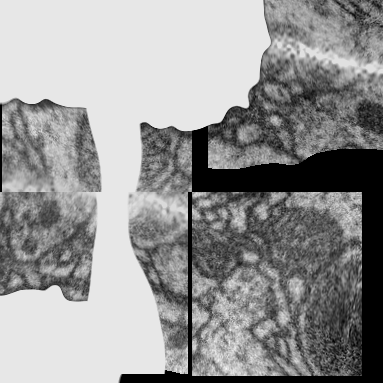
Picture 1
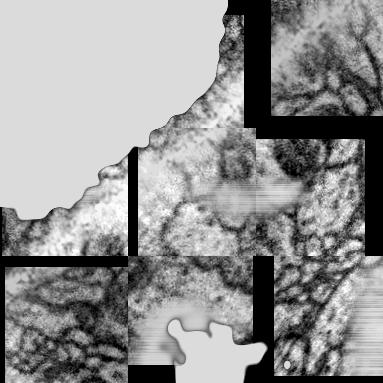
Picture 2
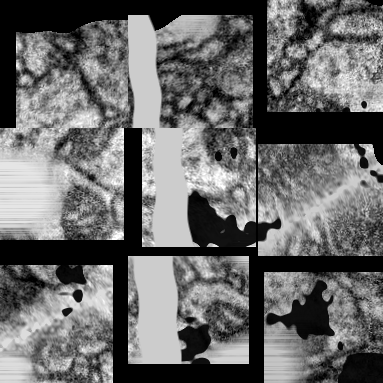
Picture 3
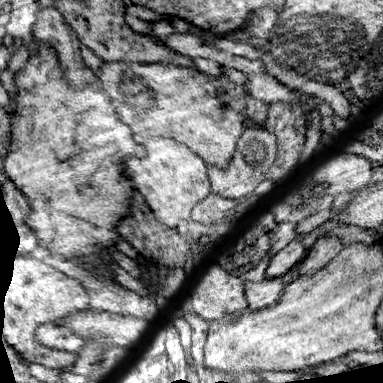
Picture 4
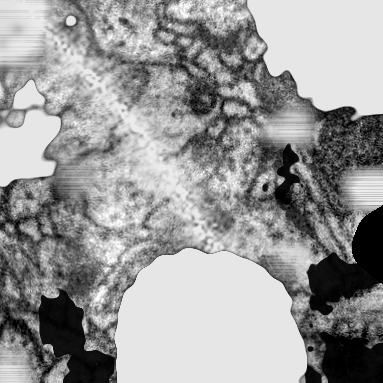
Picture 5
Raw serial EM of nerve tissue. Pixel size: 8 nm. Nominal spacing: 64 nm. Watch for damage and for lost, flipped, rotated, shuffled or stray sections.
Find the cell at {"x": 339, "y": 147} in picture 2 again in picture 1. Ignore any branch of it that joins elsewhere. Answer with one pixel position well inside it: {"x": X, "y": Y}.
{"x": 250, "y": 131}

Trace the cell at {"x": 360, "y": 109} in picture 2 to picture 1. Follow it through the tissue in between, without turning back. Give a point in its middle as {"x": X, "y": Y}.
{"x": 275, "y": 93}

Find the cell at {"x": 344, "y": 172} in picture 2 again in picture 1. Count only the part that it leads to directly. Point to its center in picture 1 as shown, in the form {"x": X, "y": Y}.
{"x": 182, "y": 274}

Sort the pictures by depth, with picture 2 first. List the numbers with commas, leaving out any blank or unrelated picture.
2, 4, 5, 3, 1

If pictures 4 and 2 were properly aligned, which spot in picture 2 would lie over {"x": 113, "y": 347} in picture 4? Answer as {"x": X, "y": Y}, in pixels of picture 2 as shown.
{"x": 344, "y": 329}

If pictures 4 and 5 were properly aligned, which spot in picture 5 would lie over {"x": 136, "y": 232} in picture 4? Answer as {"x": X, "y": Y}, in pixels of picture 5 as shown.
{"x": 66, "y": 226}

